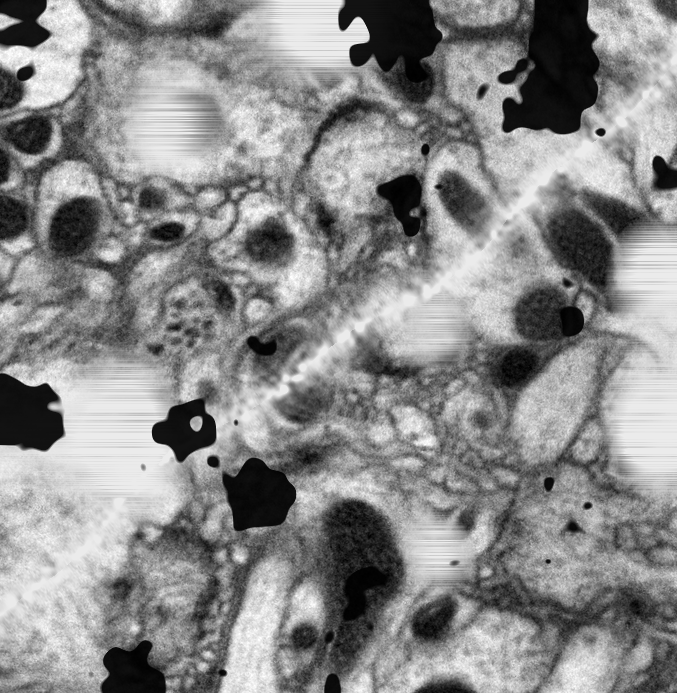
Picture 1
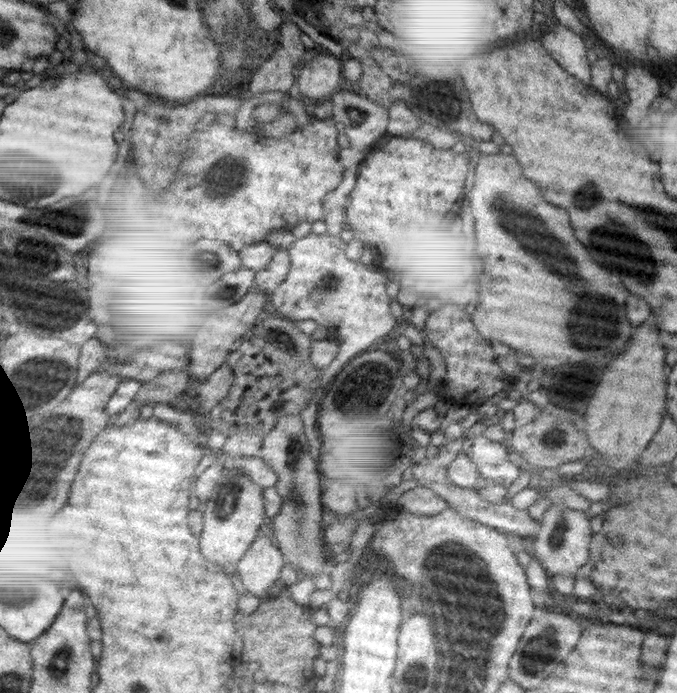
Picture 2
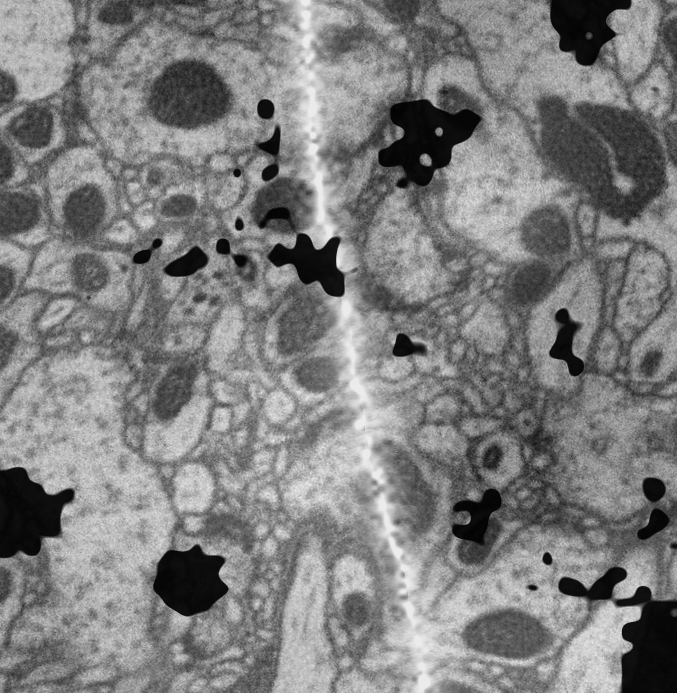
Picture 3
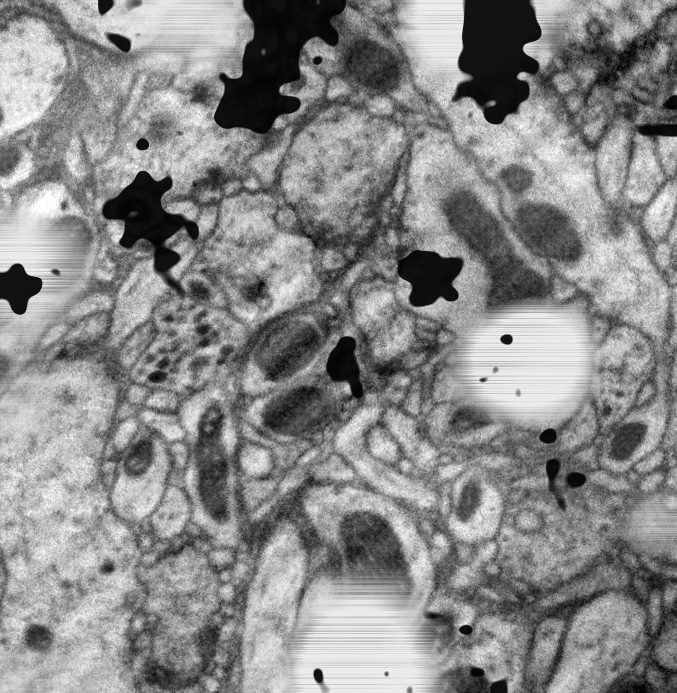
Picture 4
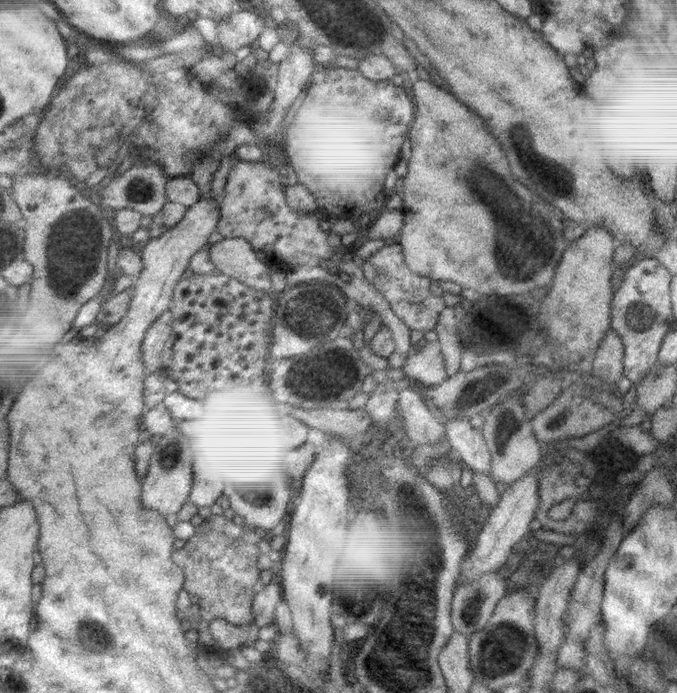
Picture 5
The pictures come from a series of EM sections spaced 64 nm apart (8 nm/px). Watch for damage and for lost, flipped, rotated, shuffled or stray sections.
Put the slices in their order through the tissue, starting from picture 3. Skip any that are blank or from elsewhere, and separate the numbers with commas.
3, 1, 2, 4, 5

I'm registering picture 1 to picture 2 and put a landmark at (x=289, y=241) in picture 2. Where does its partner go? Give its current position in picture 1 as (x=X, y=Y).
(x=240, y=192)

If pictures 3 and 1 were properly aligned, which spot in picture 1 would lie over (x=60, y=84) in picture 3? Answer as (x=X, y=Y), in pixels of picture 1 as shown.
(x=64, y=95)

